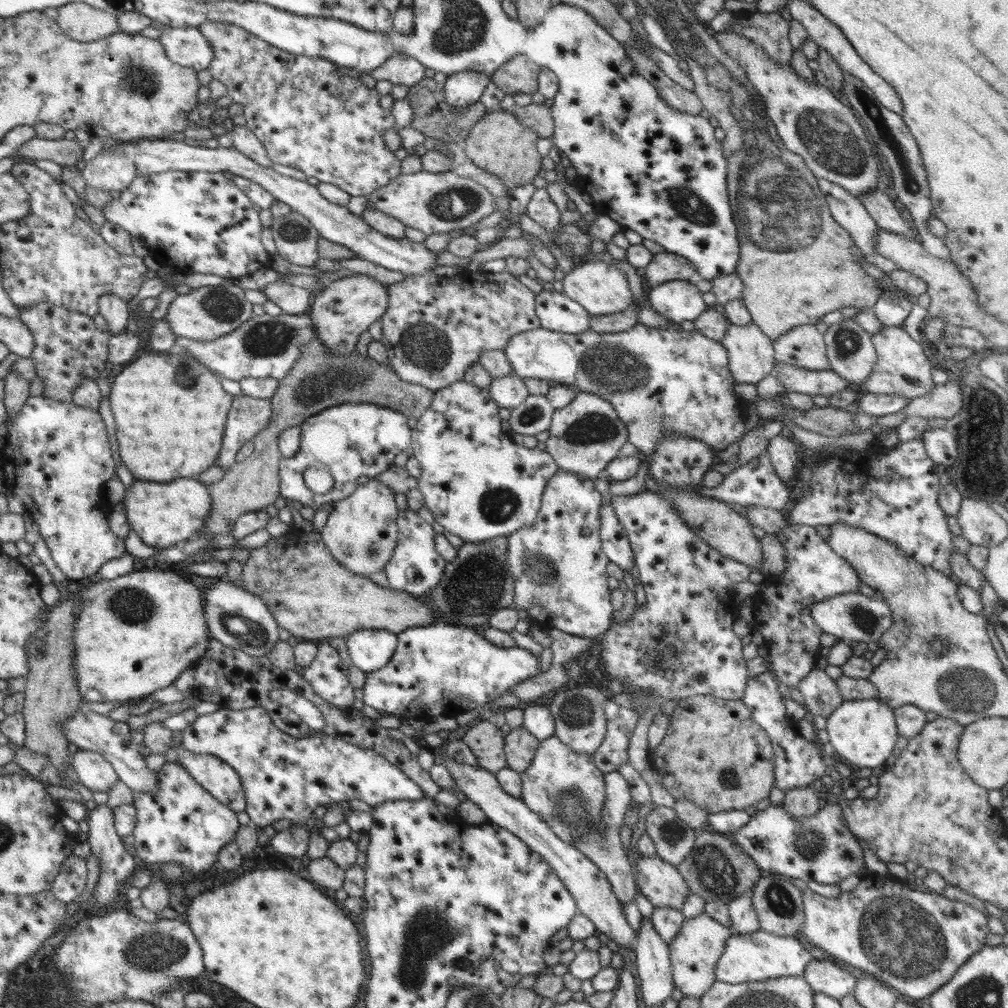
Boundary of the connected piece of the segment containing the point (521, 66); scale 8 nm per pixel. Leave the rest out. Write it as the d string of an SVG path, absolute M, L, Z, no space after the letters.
M517 54L494 72L491 82L506 94L522 92L533 95L538 90L541 69L542 67L531 61L526 54Z

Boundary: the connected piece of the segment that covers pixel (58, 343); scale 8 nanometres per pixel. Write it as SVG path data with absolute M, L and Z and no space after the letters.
M47 302L19 308L17 317L34 337L31 358L38 378L44 383L42 397L71 400L72 391L85 378L97 378L106 368L108 340L112 334L96 328L93 318L78 311L64 309Z

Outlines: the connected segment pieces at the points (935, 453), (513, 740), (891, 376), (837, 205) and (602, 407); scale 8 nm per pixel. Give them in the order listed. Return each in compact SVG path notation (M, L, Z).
M946 427L927 429L922 434L922 442L929 457L936 464L950 467L958 458L958 444L956 437Z
M523 727L511 730L504 743L507 767L522 774L530 766L538 747L539 740L528 730Z
M886 326L871 335L871 341L876 349L878 358L873 371L865 380L861 390L872 394L899 394L908 400L928 395L936 386L932 380L930 370L934 367L928 360L925 347L912 339L900 326Z
M818 178L817 184L825 196L833 219L848 231L863 256L867 258L876 254L876 236L880 228L860 199L828 180Z
M580 392L568 406L554 409L545 451L560 469L596 479L605 466L620 456L619 450L627 441L627 428L616 409L596 394Z

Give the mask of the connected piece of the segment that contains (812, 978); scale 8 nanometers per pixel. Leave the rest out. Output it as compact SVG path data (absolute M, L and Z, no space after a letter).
M813 958L803 974L804 980L815 993L824 993L836 1000L852 995L857 978L831 960Z

